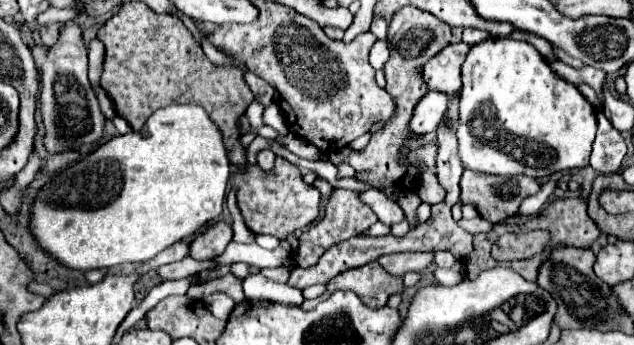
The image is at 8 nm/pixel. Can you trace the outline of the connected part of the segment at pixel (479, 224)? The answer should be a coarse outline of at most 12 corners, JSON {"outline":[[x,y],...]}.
{"outline":[[480,216],[474,220],[464,220],[460,224],[466,232],[472,234],[492,230],[492,224]]}

